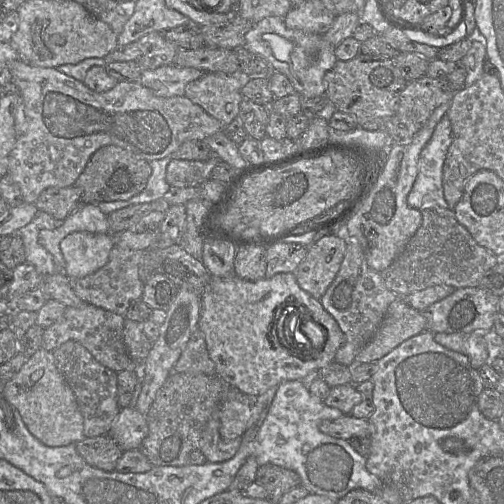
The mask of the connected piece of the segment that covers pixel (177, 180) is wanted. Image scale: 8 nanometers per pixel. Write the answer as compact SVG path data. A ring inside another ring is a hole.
M216 155L206 161L172 159L166 170L166 181L171 187L193 187L210 179L212 169L219 162Z

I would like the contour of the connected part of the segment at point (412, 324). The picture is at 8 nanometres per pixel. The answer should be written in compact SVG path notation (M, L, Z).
M399 298L390 304L375 336L356 356L355 362L377 362L401 343L426 329L427 320L423 312Z

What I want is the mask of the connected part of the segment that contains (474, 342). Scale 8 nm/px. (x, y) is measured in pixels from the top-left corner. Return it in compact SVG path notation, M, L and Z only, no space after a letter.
M435 333L434 339L440 345L464 354L471 366L480 369L488 362L488 351L483 333Z

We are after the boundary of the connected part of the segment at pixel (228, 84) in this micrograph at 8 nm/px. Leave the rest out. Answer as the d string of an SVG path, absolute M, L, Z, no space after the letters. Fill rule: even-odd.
M205 72L186 85L185 96L226 126L238 116L242 86L241 76Z

